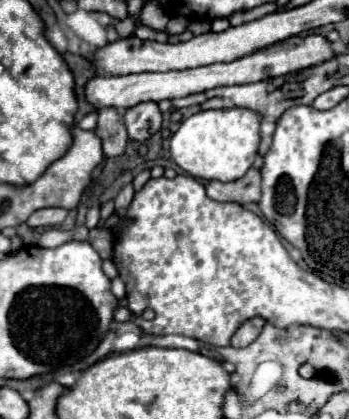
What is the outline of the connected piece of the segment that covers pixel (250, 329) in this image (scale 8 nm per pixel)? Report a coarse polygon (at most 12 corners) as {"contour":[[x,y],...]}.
{"contour":[[263,318],[247,320],[231,338],[231,346],[249,346],[263,330]]}

